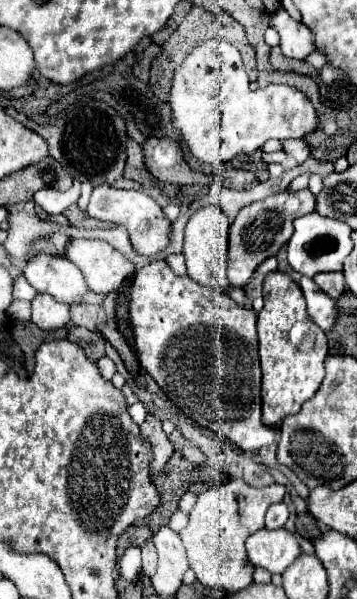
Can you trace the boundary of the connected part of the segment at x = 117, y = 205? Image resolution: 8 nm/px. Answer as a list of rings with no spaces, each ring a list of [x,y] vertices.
[[[106,184],[96,186],[92,196],[90,196],[90,204],[88,204],[86,212],[92,218],[124,226],[130,234],[130,242],[134,244],[134,248],[142,256],[154,256],[170,244],[172,222],[162,212],[162,206],[156,200],[152,200],[150,196],[146,196],[144,192],[140,192],[140,190],[118,190],[118,188],[106,186]]]

